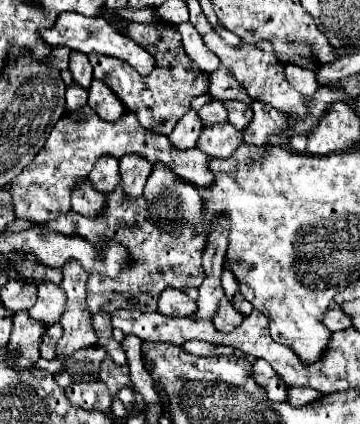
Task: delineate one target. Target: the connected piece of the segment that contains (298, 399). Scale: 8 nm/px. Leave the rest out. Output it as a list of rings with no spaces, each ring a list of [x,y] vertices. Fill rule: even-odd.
[[[288,387],[286,403],[290,403],[292,407],[300,407],[300,405],[308,405],[310,401],[314,401],[320,395],[322,393],[318,393],[316,389],[310,389],[310,387]]]

